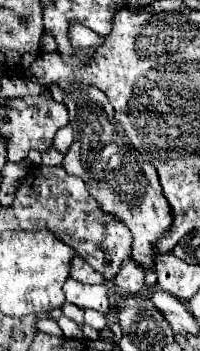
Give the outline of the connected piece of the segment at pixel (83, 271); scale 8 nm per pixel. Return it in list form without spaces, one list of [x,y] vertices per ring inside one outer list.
[[[74,256],[72,260],[72,268],[70,268],[70,278],[82,282],[82,284],[104,284],[104,276],[100,272],[96,272],[86,260],[82,260],[80,256]]]

